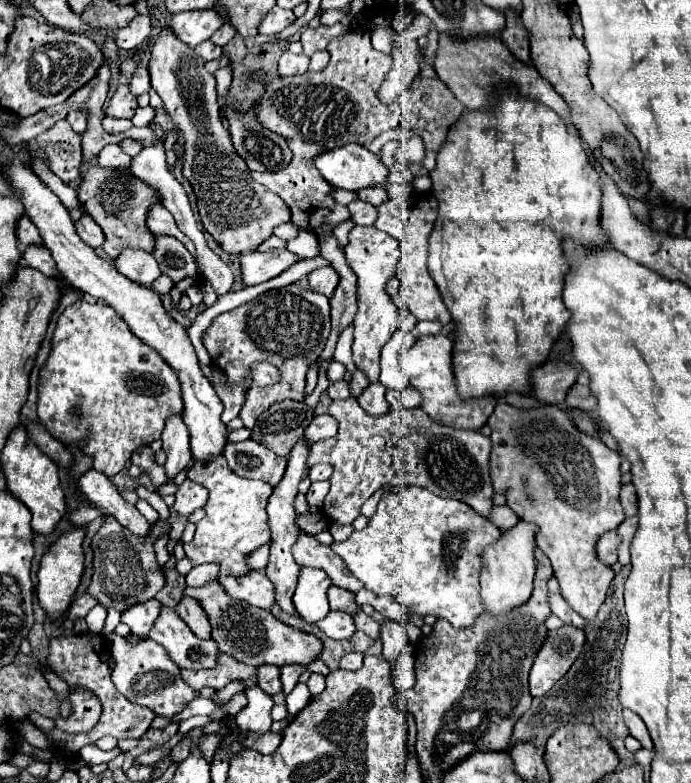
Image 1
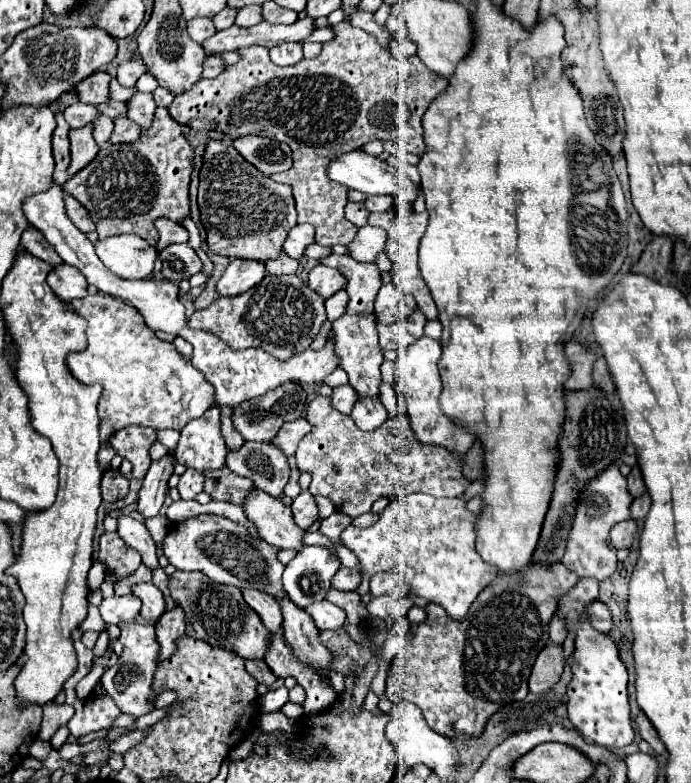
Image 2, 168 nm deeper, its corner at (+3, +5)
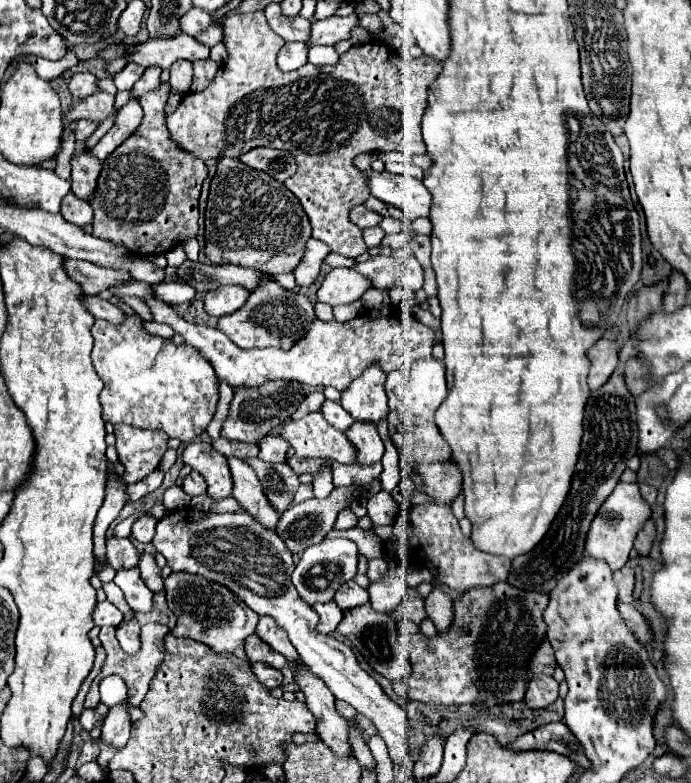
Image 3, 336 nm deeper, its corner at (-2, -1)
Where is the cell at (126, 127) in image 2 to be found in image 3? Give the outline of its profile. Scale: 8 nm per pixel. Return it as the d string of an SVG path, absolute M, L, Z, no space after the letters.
M130 100L116 118L116 124L110 128L110 132L92 148L92 154L102 162L114 148L118 148L128 136L134 134L134 128L138 128L142 122L142 106L138 100Z

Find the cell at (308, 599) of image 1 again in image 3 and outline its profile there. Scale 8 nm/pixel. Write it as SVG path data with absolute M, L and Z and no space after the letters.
M346 538L322 540L320 544L310 546L302 554L302 558L292 574L292 584L296 586L296 590L304 602L308 602L308 604L328 602L334 598L336 590L344 582L348 582L356 576L356 570L358 570L358 548L352 540L346 540Z

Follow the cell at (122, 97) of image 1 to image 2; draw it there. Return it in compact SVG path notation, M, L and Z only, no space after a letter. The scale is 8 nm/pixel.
M107 72L91 74L89 78L85 78L85 82L75 86L79 92L79 100L83 104L93 104L93 106L109 102L109 82L111 76Z

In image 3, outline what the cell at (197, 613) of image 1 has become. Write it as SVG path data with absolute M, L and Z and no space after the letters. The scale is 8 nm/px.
M144 624L140 628L140 640L142 640L142 648L136 652L136 654L126 654L122 652L116 636L114 636L114 628L112 626L102 626L100 628L100 640L102 640L102 646L106 648L106 662L104 662L104 668L102 668L102 674L97 676L91 684L89 692L85 698L84 708L93 709L100 703L99 696L99 684L103 678L110 676L110 674L118 674L124 682L126 682L126 688L128 688L128 706L140 706L142 698L146 696L148 692L148 686L150 686L150 680L154 678L154 672L156 672L156 666L162 662L162 638L170 632L168 626L162 626L162 624Z

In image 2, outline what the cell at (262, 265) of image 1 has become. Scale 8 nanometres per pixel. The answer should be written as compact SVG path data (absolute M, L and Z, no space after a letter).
M233 258L217 282L217 292L221 296L237 296L247 292L251 286L259 284L267 274L263 262L253 262L247 258Z

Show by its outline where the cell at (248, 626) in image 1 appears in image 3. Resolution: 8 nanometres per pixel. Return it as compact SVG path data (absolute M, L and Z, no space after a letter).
M172 572L168 578L164 578L164 590L168 608L178 618L178 624L172 630L174 636L192 638L208 644L216 652L228 652L238 658L246 658L244 640L246 636L254 634L258 614L250 610L232 590L228 590L218 582L188 572Z

